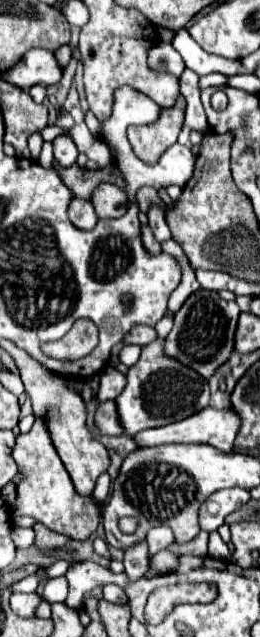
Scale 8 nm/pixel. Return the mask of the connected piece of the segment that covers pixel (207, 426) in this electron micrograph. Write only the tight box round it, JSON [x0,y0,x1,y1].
[134,407,240,451]

